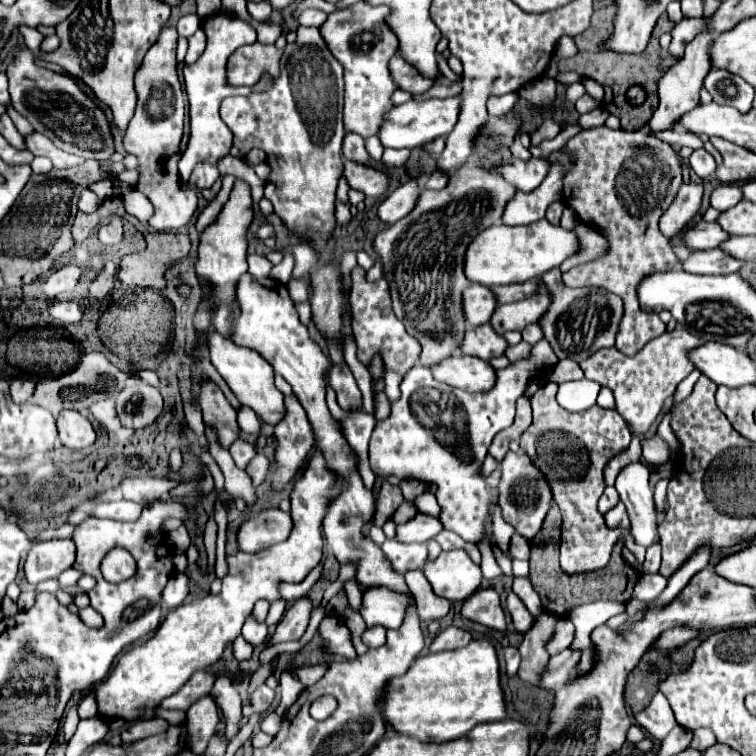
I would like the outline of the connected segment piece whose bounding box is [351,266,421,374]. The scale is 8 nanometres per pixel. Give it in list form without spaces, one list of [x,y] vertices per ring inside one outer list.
[[[355,266],[351,272],[351,308],[353,308],[353,334],[357,342],[357,358],[367,366],[373,354],[381,354],[385,362],[385,370],[395,370],[399,374],[405,374],[413,368],[417,362],[417,356],[421,352],[421,346],[413,336],[409,336],[393,314],[391,308],[391,294],[389,284],[385,278],[377,282],[369,282],[365,278],[365,270],[361,266]]]

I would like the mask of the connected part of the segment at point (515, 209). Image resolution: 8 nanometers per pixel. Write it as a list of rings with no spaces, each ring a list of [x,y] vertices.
[[[553,152],[549,156],[549,162],[551,162],[551,170],[545,182],[541,182],[541,186],[537,186],[529,194],[517,192],[507,202],[505,212],[503,212],[503,224],[525,226],[525,224],[537,222],[545,216],[545,210],[549,208],[549,204],[561,198],[561,184],[563,184],[561,180],[563,180],[565,170],[569,168],[571,156],[563,152]]]

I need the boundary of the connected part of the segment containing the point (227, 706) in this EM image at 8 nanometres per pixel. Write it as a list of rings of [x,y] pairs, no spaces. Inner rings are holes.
[[[217,676],[213,688],[211,688],[211,698],[215,700],[215,704],[219,706],[219,710],[223,712],[223,718],[227,722],[227,738],[231,740],[237,732],[237,722],[241,718],[241,696],[235,690],[235,686],[231,684],[229,676]]]

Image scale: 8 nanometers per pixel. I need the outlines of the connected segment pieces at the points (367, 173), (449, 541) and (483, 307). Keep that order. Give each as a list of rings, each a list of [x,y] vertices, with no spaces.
[[[345,162],[345,180],[349,184],[349,188],[363,192],[365,196],[373,196],[379,198],[385,190],[387,190],[387,176],[375,168],[365,168],[361,164],[353,164],[353,162]]]
[[[441,532],[441,534],[437,536],[437,542],[441,544],[443,550],[451,550],[451,548],[457,548],[457,546],[461,544],[459,538],[457,538],[453,532]]]
[[[469,284],[463,290],[463,314],[471,326],[481,326],[489,322],[489,316],[495,310],[495,296],[489,288],[481,284]]]

